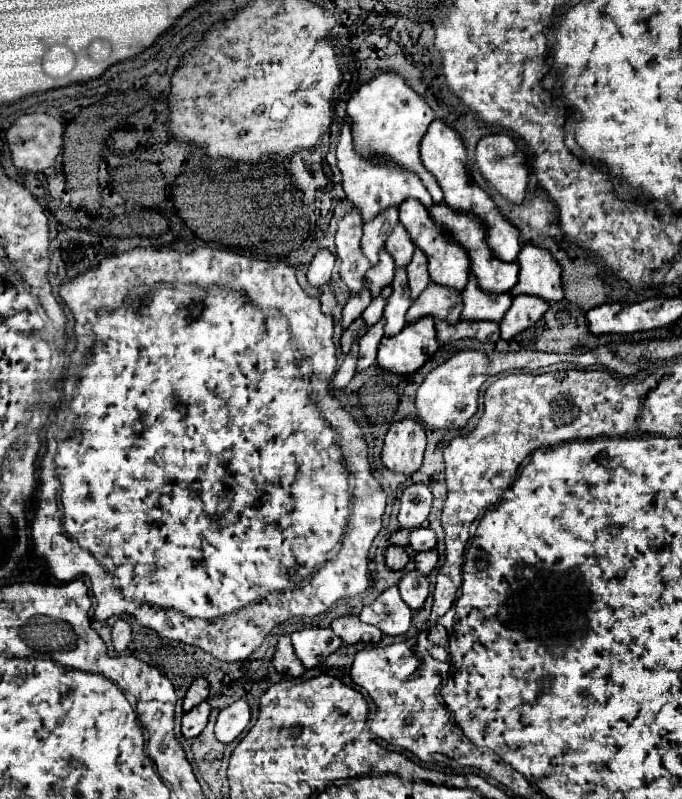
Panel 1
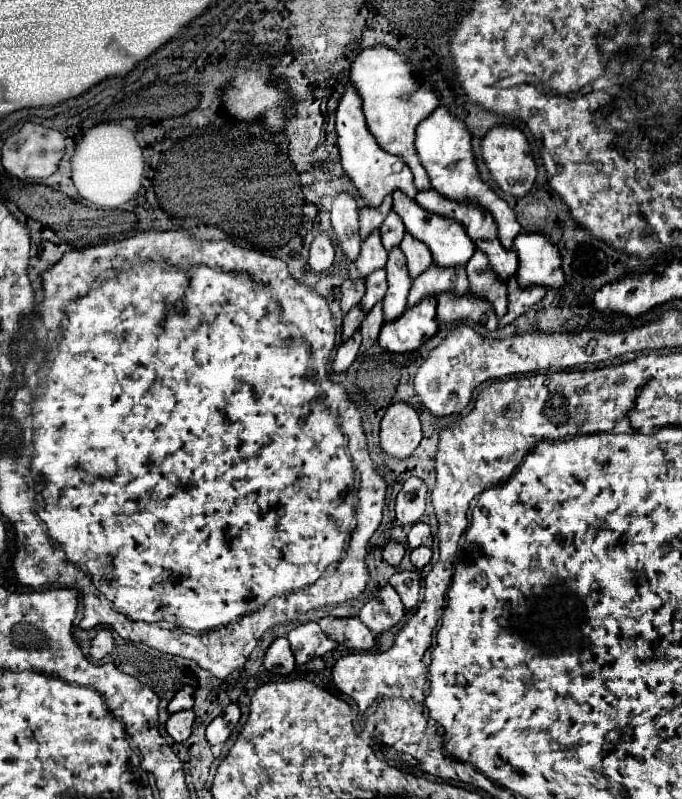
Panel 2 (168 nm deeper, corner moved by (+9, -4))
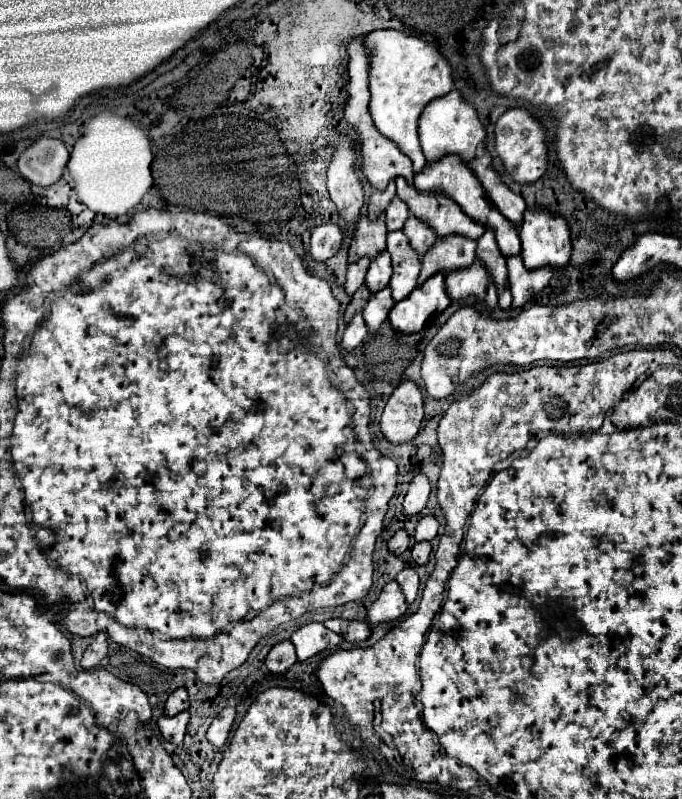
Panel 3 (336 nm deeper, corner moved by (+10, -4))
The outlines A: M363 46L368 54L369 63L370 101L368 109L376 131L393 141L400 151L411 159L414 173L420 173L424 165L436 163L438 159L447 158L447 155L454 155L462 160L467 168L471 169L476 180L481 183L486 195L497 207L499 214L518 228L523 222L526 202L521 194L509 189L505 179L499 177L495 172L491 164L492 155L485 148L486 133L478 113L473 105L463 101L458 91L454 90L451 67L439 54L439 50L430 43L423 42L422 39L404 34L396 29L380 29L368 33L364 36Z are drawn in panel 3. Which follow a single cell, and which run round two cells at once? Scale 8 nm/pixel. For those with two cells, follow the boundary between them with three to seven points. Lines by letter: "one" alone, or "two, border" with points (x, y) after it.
A: two, border (453, 90), (451, 89), (432, 100), (418, 116), (418, 140), (427, 163)

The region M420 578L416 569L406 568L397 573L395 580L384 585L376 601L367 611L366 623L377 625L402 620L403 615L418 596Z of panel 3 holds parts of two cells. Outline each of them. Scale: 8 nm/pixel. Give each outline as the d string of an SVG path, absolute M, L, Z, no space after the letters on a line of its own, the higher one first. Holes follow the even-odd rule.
M406 568L402 569L401 572L397 573L395 580L399 584L401 591L405 597L405 602L411 605L418 596L420 578L416 569Z
M390 580L384 585L376 601L370 605L367 611L366 623L377 625L381 623L394 623L402 620L408 609L408 603L397 581Z

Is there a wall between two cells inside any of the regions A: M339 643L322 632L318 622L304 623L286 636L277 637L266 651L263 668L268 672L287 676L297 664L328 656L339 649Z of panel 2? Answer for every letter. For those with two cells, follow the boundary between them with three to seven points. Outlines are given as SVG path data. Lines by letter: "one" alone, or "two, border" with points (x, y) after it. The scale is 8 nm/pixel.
A: two, border (287, 637), (291, 651), (296, 664)

